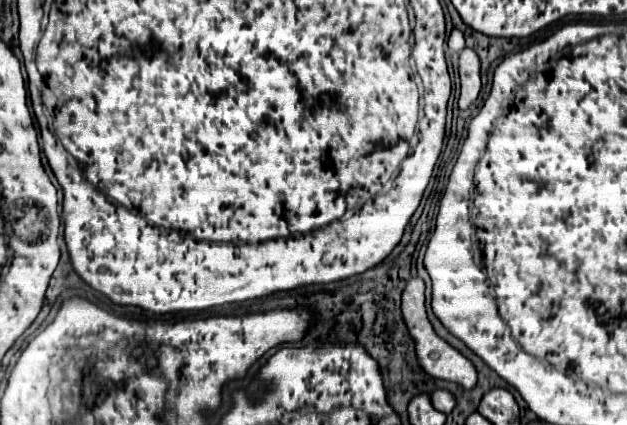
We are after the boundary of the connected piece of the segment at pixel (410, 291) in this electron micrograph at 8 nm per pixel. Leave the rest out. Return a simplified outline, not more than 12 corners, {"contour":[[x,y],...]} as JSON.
{"contour":[[425,284],[403,288],[401,314],[423,372],[471,390],[473,364],[441,340],[425,312]]}

